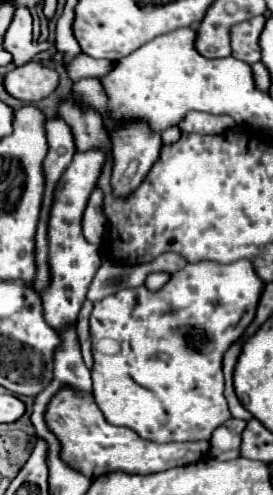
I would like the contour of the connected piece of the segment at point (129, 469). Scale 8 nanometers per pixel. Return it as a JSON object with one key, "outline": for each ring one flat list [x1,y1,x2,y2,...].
{"outline":[[63,387,47,405,45,423,51,433,61,443,61,459,83,473,89,479,97,479,101,475,123,471,135,475,151,475,173,467,193,465,201,459,209,457,211,443,195,441,195,443,151,443,135,435,135,431,127,427,117,427,105,421,97,403,93,401,93,393,83,393,73,387]]}

